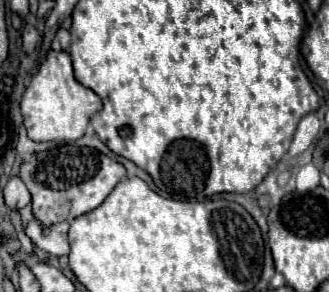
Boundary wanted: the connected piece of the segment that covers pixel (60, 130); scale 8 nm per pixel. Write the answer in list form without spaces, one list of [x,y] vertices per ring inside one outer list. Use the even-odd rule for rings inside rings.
[[[49,51],[21,99],[21,115],[27,137],[33,141],[77,141],[85,135],[91,115],[101,111],[101,99],[73,77],[71,57],[65,51]]]

